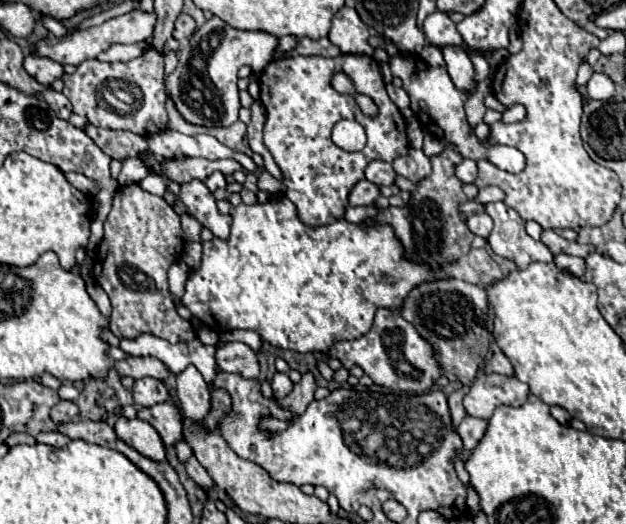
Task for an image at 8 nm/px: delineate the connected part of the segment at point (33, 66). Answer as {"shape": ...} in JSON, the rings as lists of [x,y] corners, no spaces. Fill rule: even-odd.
{"shape":[[[32,51],[24,55],[22,65],[28,71],[28,75],[32,75],[42,85],[50,85],[54,79],[64,75],[64,69],[62,69],[60,63],[54,63],[52,59],[46,59],[46,57],[32,53]]]}

